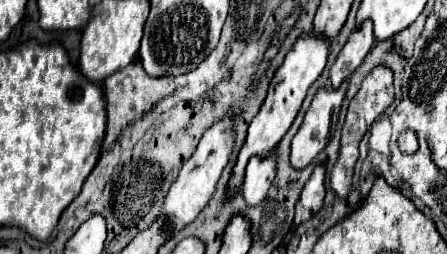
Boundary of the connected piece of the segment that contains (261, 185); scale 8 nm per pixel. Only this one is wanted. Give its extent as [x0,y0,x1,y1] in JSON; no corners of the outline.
[243,152,277,206]

